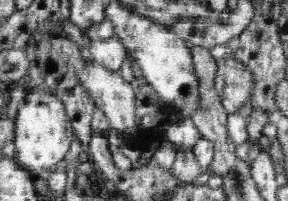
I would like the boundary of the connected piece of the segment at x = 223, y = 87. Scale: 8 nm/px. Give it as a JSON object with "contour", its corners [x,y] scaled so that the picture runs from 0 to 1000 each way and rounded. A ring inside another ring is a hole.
{"contour":[[[851,328],[844,348],[760,348],[743,433],[781,557],[816,562],[865,498],[865,468],[878,448],[872,353]]]}

